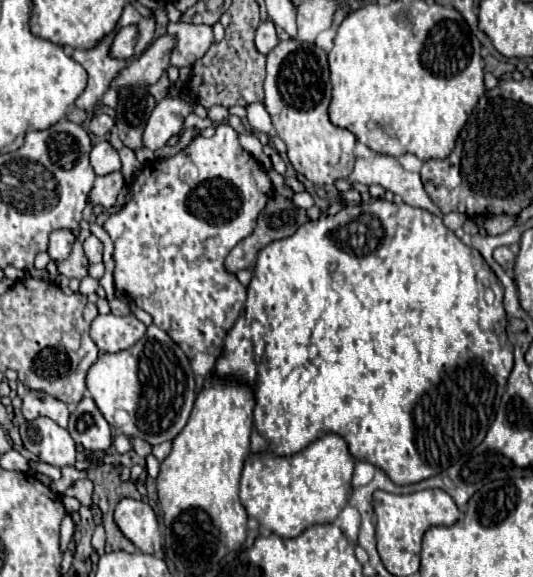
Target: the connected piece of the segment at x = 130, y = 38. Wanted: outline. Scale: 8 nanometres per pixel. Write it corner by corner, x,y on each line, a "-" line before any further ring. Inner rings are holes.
126,26
120,28
112,40
110,46
110,56
118,60
130,60
134,56
134,44
138,40
138,30
136,26

